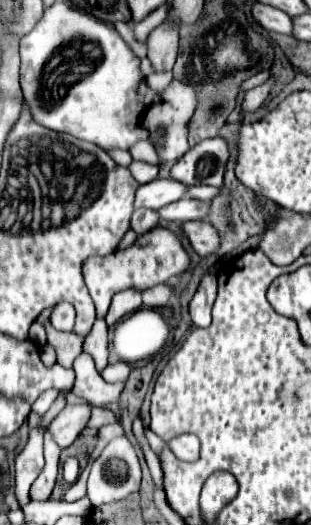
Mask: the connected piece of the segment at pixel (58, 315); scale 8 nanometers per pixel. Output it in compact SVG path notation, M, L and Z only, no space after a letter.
M60 303L54 307L50 323L58 331L72 331L74 327L74 307L70 303Z

